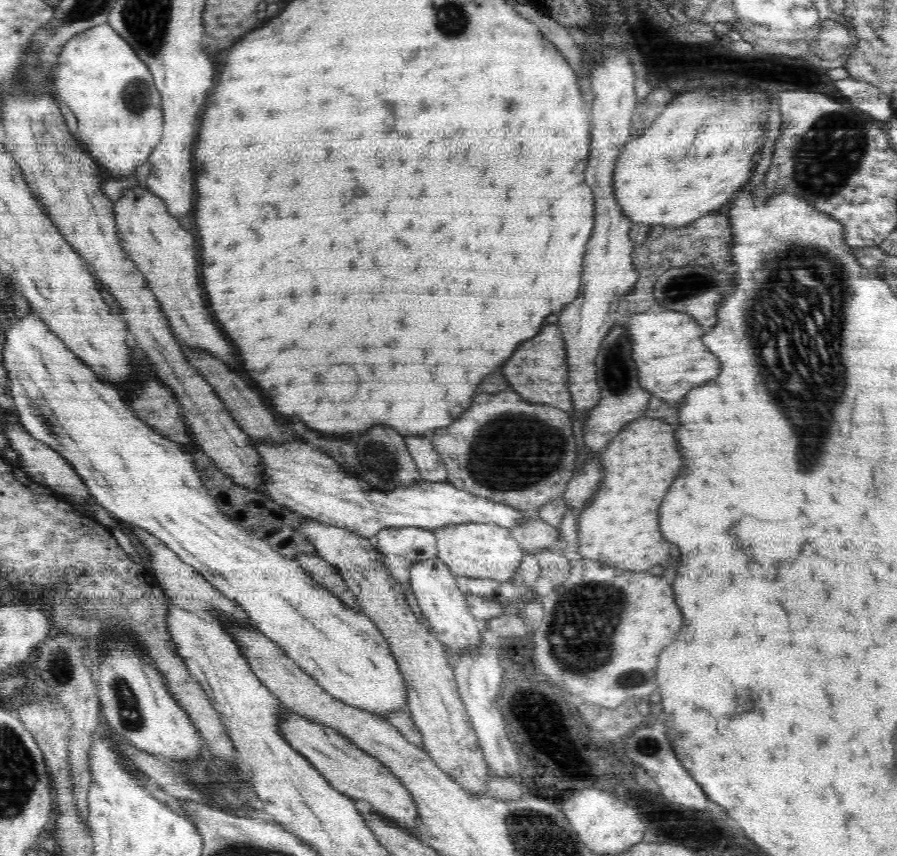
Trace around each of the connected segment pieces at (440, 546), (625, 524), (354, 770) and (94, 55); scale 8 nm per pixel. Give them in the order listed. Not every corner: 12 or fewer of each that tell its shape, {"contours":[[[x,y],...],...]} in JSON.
{"contours":[[[498,524],[433,530],[455,577],[505,581],[523,550]],[[628,424],[578,514],[583,558],[642,572],[674,544],[658,508],[682,466],[674,428]],[[286,707],[279,733],[330,783],[414,829],[409,790],[342,733]],[[108,22],[68,40],[55,89],[114,178],[163,134],[149,68]]]}

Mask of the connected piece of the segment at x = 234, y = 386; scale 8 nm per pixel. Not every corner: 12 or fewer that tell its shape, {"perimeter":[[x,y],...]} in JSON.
{"perimeter":[[184,348],[251,440],[289,441],[240,376],[201,348]]}

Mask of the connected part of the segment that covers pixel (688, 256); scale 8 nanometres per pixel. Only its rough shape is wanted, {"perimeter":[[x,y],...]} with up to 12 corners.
{"perimeter":[[724,214],[680,228],[652,227],[633,248],[639,274],[618,299],[619,319],[654,304],[652,285],[670,268],[730,269]]}

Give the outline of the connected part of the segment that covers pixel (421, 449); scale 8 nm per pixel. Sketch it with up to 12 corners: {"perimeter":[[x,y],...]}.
{"perimeter":[[404,436],[422,481],[447,482],[431,440]]}

